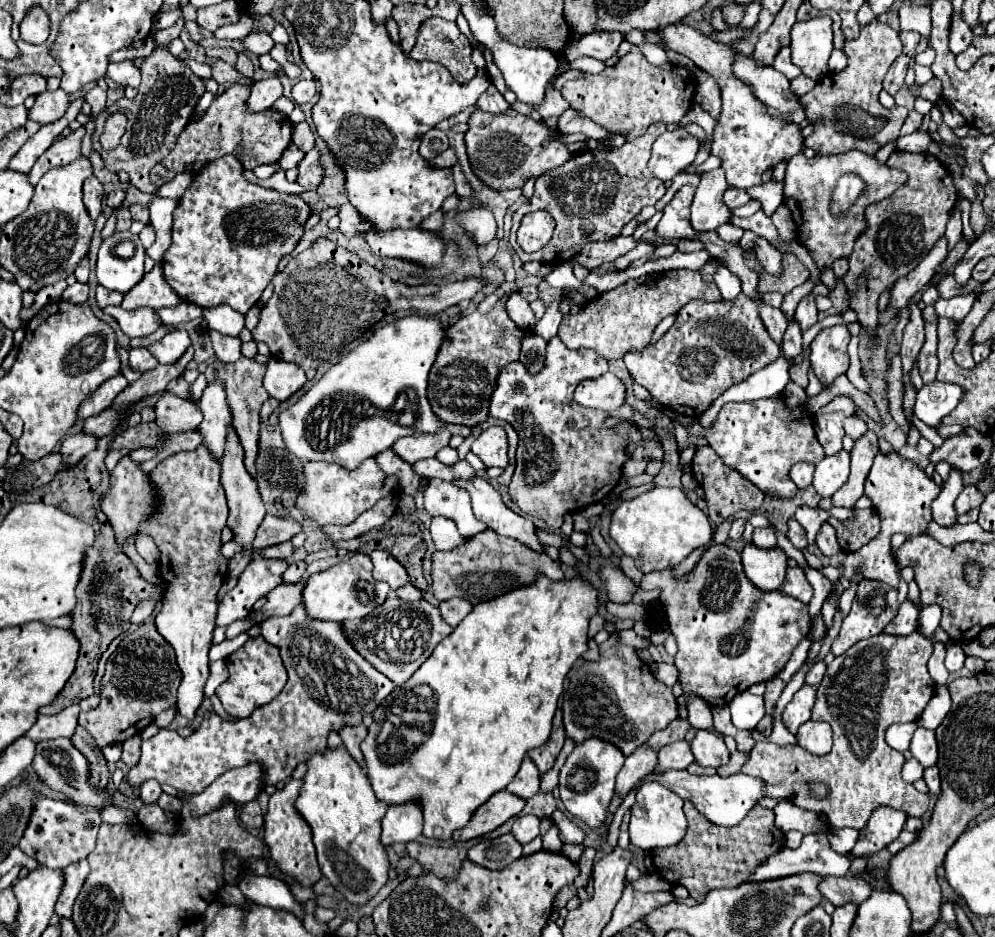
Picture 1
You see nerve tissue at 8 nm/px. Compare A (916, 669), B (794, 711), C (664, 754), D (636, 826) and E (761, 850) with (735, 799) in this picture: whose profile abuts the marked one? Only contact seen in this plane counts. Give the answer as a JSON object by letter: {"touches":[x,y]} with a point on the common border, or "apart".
{"A":{"touches":[756,777]},"B":"apart","C":{"touches":[670,769]},"D":{"touches":[667,788]},"E":{"touches":[714,822]}}

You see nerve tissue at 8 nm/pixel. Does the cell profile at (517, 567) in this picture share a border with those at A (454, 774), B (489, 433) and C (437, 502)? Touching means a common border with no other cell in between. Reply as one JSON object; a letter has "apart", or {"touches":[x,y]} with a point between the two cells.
{"A":{"touches":[520,587]},"B":"apart","C":{"touches":[477,533]}}

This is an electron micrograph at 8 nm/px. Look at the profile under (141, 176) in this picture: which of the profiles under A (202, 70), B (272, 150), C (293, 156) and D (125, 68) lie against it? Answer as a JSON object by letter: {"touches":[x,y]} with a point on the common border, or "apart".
{"A":{"touches":[192,70]},"B":{"touches":[175,143]},"C":"apart","D":{"touches":[140,77]}}

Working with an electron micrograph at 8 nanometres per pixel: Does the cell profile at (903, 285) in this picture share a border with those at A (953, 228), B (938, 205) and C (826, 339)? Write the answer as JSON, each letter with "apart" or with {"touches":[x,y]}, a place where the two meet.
{"A":{"touches":[946,243]},"B":{"touches":[918,264]},"C":"apart"}

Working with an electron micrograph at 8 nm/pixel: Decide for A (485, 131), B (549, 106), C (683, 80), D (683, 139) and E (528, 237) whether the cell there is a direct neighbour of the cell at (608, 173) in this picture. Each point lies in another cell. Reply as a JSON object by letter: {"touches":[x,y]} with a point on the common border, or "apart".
{"A":{"touches":[556,168]},"B":"apart","C":{"touches":[647,129]},"D":{"touches":[653,173]},"E":{"touches":[550,236]}}

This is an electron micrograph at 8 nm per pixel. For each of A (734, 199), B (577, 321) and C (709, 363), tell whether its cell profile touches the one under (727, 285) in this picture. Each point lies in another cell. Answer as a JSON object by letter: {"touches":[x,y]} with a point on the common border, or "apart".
{"A":"apart","B":{"touches":[717,288]},"C":{"touches":[732,298]}}

